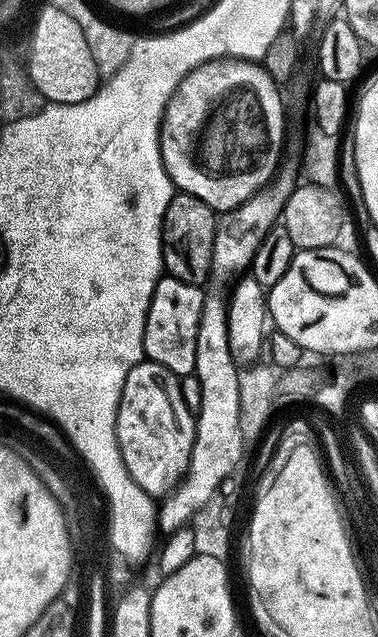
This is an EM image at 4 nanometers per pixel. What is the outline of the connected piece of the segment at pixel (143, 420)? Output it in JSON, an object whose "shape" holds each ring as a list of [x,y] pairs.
{"shape":[[[145,358],[134,366],[134,370],[130,370],[130,374],[126,374],[116,415],[116,441],[122,454],[122,462],[126,470],[130,470],[130,478],[134,478],[134,482],[138,482],[138,486],[142,486],[142,490],[146,490],[149,496],[163,497],[181,479],[182,473],[188,467],[188,456],[192,452],[192,436],[195,432],[193,409],[186,406],[180,394],[180,380],[174,373]]]}

